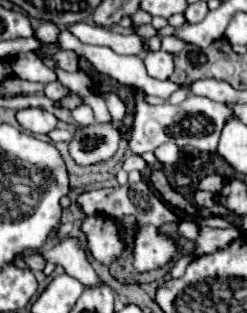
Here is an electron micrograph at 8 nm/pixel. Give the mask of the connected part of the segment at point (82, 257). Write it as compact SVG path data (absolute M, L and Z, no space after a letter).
M64 237L50 251L42 251L42 255L50 263L60 263L66 269L66 273L76 277L84 287L98 283L98 277L88 261L88 251L76 237Z

